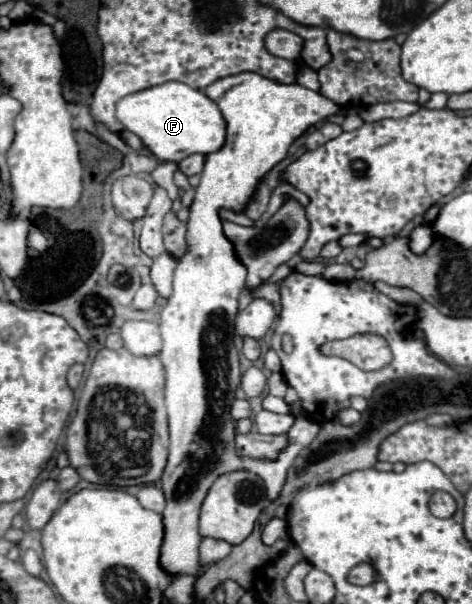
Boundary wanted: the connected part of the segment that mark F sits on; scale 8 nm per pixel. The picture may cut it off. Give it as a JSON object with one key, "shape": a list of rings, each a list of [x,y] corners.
{"shape":[[[167,81],[133,95],[123,97],[117,103],[117,119],[141,137],[143,145],[151,149],[157,159],[181,163],[193,153],[215,153],[225,145],[225,119],[213,99],[203,91],[193,89],[181,81]]]}

